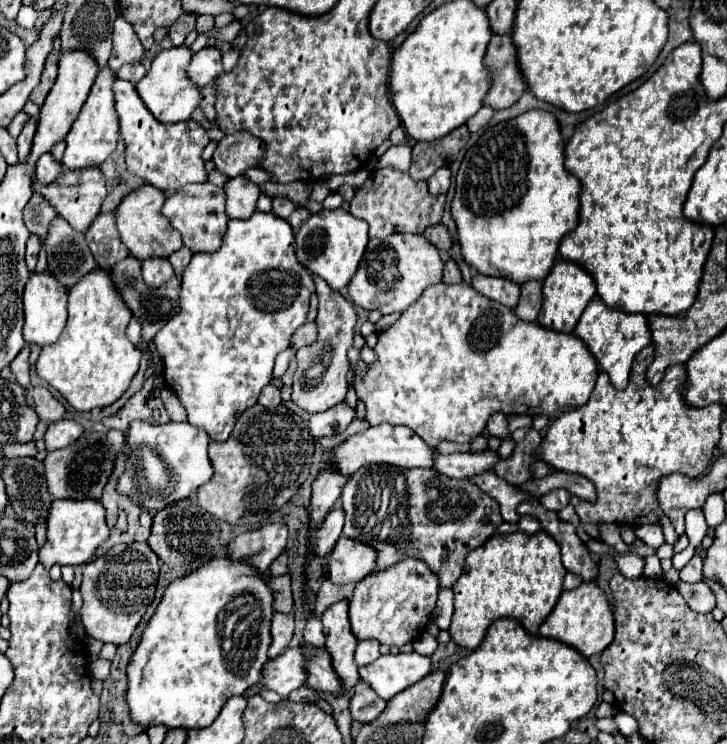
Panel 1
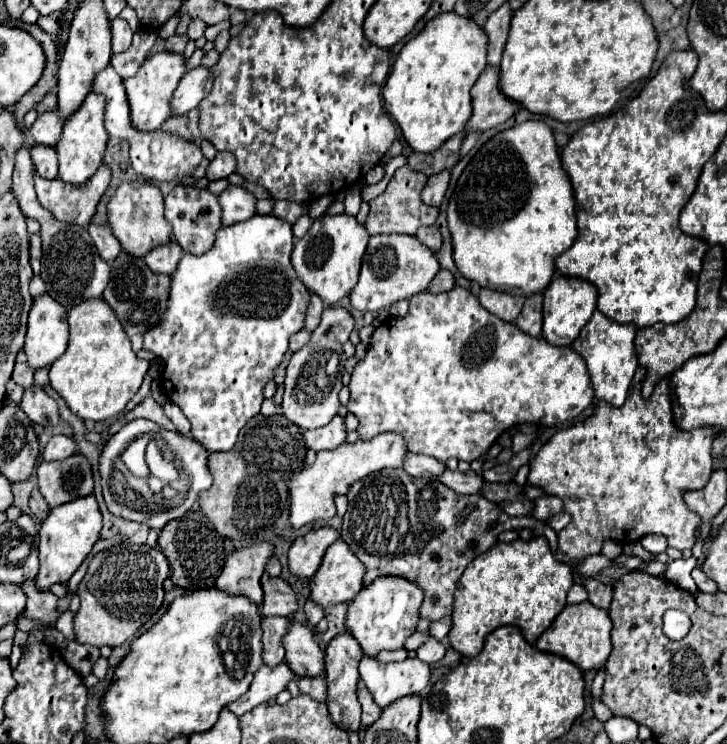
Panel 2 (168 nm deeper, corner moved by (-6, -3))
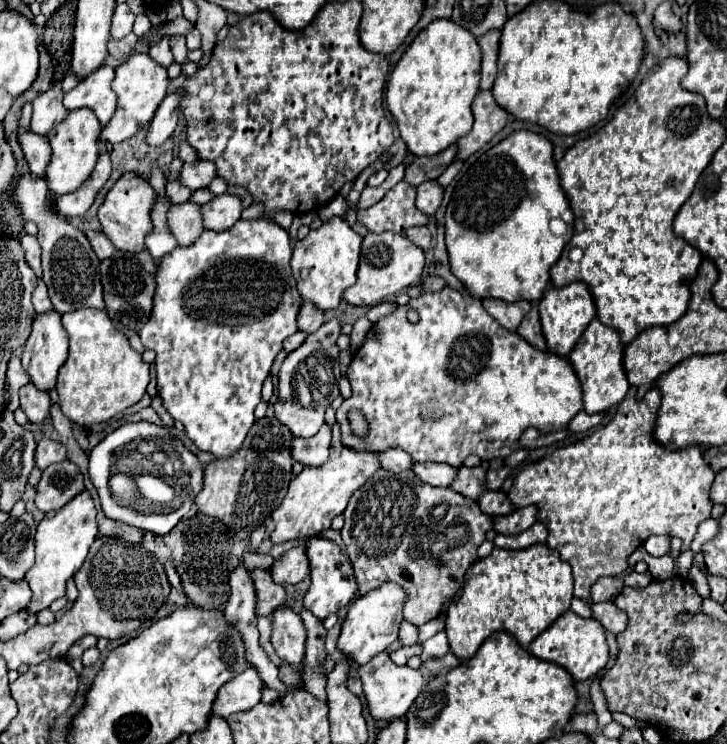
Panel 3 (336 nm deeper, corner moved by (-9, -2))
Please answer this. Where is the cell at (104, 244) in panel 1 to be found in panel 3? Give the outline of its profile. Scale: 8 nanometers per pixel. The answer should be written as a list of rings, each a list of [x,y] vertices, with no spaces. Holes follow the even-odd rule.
[[[87,231],[85,235],[87,235],[87,239],[89,239],[93,251],[97,253],[99,261],[103,261],[103,259],[107,259],[109,255],[113,255],[115,247],[113,247],[113,243],[111,243],[101,231]]]

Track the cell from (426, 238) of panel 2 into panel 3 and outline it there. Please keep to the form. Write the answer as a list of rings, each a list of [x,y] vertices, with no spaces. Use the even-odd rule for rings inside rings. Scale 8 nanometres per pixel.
[[[409,227],[409,229],[405,231],[405,237],[407,237],[413,245],[421,247],[423,251],[427,251],[429,245],[431,245],[431,233],[429,233],[427,227]]]

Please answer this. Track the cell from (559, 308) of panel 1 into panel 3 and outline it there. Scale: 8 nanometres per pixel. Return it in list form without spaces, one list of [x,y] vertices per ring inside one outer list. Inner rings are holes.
[[[571,283],[561,289],[549,287],[539,301],[539,315],[541,315],[541,327],[543,327],[549,353],[567,357],[575,347],[575,343],[579,341],[579,337],[583,335],[583,331],[587,329],[589,321],[595,317],[595,303],[585,283]]]

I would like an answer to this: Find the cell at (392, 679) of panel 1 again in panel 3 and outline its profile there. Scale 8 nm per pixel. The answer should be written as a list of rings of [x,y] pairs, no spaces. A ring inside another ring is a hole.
[[[379,653],[367,665],[361,665],[359,677],[363,681],[363,693],[367,697],[369,713],[375,721],[381,721],[381,723],[389,723],[391,719],[401,719],[423,689],[421,671],[411,669],[407,665],[403,665],[403,667],[395,665],[387,653]]]

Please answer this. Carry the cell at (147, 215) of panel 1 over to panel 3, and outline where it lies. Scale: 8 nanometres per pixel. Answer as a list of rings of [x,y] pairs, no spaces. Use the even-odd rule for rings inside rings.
[[[135,173],[121,175],[121,179],[111,187],[103,205],[97,211],[97,217],[101,223],[101,231],[109,237],[109,241],[117,249],[121,249],[121,251],[143,251],[143,239],[151,231],[149,211],[151,211],[153,199],[155,199],[155,191],[149,185],[149,181],[145,181],[143,177],[139,177]]]

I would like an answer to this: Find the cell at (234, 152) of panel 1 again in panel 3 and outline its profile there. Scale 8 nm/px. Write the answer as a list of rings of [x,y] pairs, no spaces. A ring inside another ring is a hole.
[[[195,161],[195,163],[185,163],[179,173],[179,183],[185,185],[191,191],[197,191],[201,187],[207,187],[215,177],[215,167],[209,161]]]

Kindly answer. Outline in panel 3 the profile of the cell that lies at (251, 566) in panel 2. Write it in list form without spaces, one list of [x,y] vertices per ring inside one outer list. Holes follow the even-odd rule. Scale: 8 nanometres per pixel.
[[[239,565],[233,575],[229,577],[229,585],[231,585],[231,597],[227,601],[227,607],[225,607],[225,619],[231,627],[235,627],[241,637],[243,637],[243,643],[245,643],[245,659],[247,663],[255,669],[257,667],[257,673],[261,675],[261,681],[265,681],[265,687],[269,689],[275,689],[275,691],[285,691],[285,685],[281,683],[279,675],[277,675],[277,667],[269,661],[269,657],[265,655],[265,651],[259,647],[259,631],[257,631],[257,613],[255,613],[255,591],[253,591],[253,581],[249,577],[249,571]]]

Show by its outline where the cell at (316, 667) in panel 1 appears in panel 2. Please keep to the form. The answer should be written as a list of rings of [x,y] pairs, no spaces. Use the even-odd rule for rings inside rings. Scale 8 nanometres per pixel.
[[[290,622],[290,630],[284,636],[286,664],[296,676],[318,678],[326,674],[324,648],[320,646],[312,626]]]

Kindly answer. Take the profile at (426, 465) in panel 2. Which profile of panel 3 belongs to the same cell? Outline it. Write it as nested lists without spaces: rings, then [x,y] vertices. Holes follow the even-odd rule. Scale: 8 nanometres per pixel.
[[[395,447],[379,453],[379,465],[381,465],[381,469],[393,471],[393,473],[409,471],[411,463],[413,463],[413,459],[409,459],[409,455],[405,455],[405,451],[395,449]]]

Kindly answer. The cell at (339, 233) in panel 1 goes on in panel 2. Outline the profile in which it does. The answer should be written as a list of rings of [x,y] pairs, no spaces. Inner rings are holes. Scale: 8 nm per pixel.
[[[324,214],[322,218],[316,218],[312,228],[296,242],[292,250],[292,266],[310,292],[318,294],[326,306],[334,306],[356,286],[368,238],[370,234],[366,232],[366,226],[354,216]]]

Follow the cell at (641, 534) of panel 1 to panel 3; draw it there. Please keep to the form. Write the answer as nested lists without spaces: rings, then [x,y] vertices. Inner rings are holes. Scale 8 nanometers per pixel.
[[[653,535],[653,537],[649,537],[649,539],[645,541],[643,547],[645,547],[647,553],[653,555],[653,557],[667,555],[667,553],[669,553],[669,537],[665,537],[665,535],[661,535],[661,537]]]

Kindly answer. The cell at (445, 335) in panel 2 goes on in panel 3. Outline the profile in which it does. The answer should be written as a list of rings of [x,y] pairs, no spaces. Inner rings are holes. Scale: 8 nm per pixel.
[[[443,287],[437,293],[423,293],[417,299],[411,299],[409,305],[397,307],[391,315],[379,319],[369,329],[363,345],[355,351],[355,355],[353,355],[349,367],[347,367],[347,377],[351,381],[353,393],[337,409],[337,423],[341,425],[341,443],[345,447],[355,449],[355,451],[385,451],[389,447],[399,447],[399,449],[407,451],[415,461],[437,461],[437,463],[447,463],[451,467],[461,467],[461,463],[469,455],[477,455],[477,457],[481,457],[485,461],[491,461],[495,457],[505,459],[513,451],[521,449],[519,439],[521,439],[521,433],[529,425],[537,427],[545,435],[553,433],[553,431],[561,431],[561,429],[567,429],[569,421],[583,409],[581,407],[581,385],[577,383],[577,375],[573,375],[573,367],[569,367],[569,359],[567,357],[557,357],[557,355],[551,355],[549,351],[545,351],[545,353],[537,351],[533,345],[525,343],[517,333],[501,329],[501,325],[481,307],[481,299],[465,295],[465,293],[459,293],[459,291],[451,289],[451,287]],[[407,307],[411,307],[411,309],[415,309],[419,313],[419,317],[421,317],[419,323],[413,325],[413,323],[407,321]],[[353,407],[361,409],[365,413],[367,421],[369,421],[369,435],[365,439],[359,439],[357,435],[351,433],[351,427],[349,427],[349,421],[347,421],[347,411],[353,409]]]

